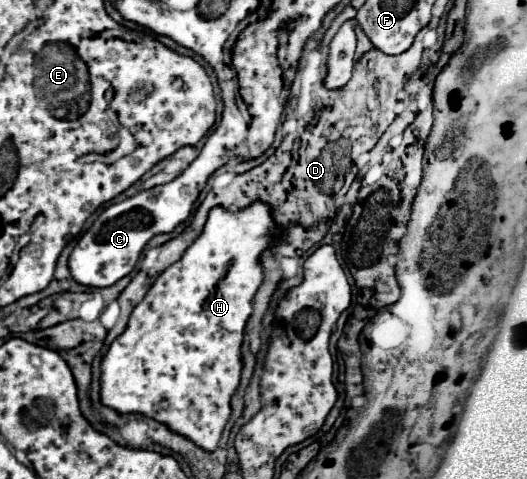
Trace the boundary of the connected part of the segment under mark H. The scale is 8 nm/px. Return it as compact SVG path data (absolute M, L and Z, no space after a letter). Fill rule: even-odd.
M254 201L238 211L216 205L198 239L184 251L180 261L158 275L146 297L132 311L126 331L114 339L104 355L100 363L100 401L120 415L140 413L150 417L170 431L186 435L204 451L214 451L232 411L232 395L240 385L244 329L252 313L252 299L264 281L260 259L264 251L284 237L286 227L274 219L270 203Z

